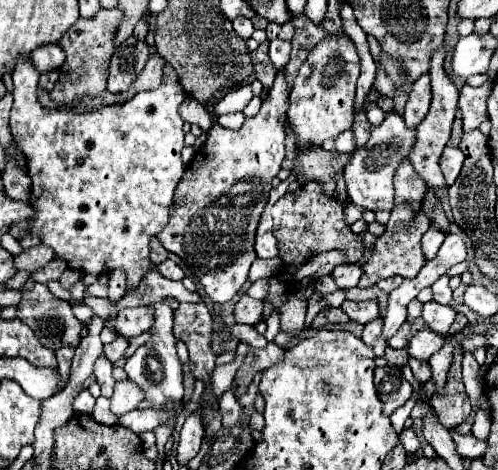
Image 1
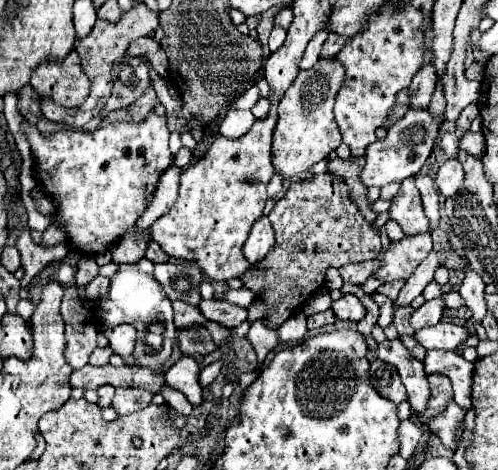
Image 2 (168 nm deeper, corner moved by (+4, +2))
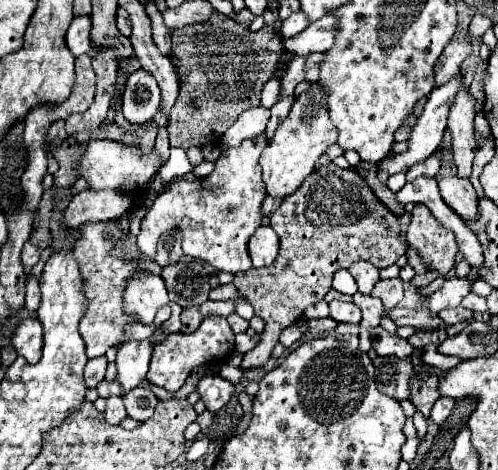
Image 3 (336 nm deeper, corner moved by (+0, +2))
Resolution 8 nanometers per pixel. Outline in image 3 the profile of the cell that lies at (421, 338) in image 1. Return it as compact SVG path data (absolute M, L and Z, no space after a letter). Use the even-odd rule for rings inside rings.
M457 276L445 278L443 286L433 296L429 296L431 312L439 314L443 308L459 306L461 300L471 292L471 286L473 286L473 282L467 278L457 278Z

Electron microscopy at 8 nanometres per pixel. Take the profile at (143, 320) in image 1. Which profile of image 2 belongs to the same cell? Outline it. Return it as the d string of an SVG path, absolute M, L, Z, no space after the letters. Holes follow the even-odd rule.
M119 324L109 336L109 344L115 354L123 356L125 364L131 364L131 352L135 348L135 328L129 324Z

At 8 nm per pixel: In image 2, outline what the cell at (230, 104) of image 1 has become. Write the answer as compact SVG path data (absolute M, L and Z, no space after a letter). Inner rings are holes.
M251 86L245 94L241 94L237 100L233 100L233 102L229 104L229 108L231 108L231 110L243 110L243 108L249 110L257 100L259 100L259 90L257 90L257 86Z

